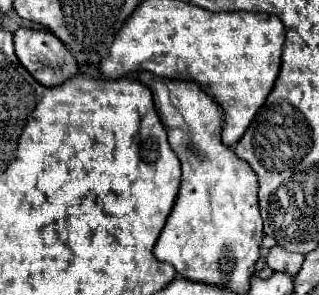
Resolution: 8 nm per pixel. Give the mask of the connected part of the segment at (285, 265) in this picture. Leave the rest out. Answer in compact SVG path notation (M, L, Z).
M279 245L271 247L269 249L269 255L267 255L267 265L273 269L273 271L287 271L291 275L295 275L301 265L303 265L303 255L299 253L291 253L291 251L285 251L281 249Z

